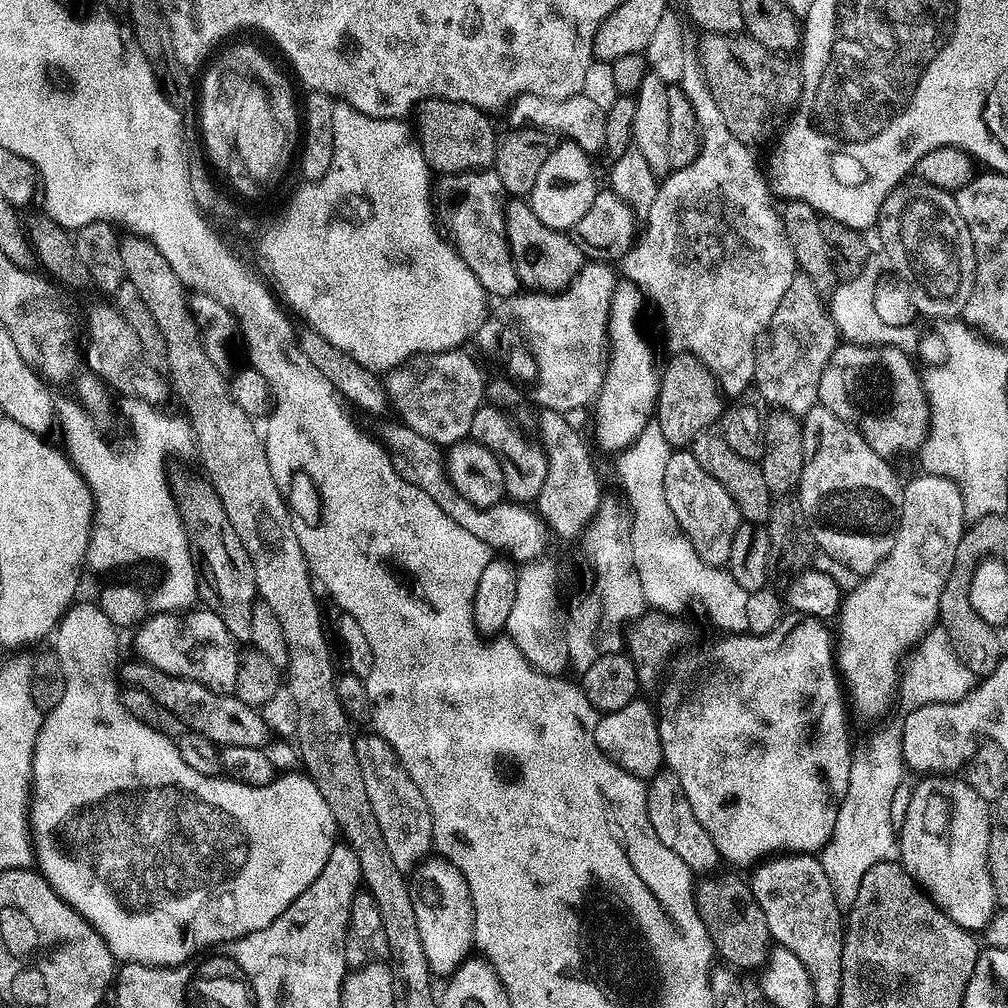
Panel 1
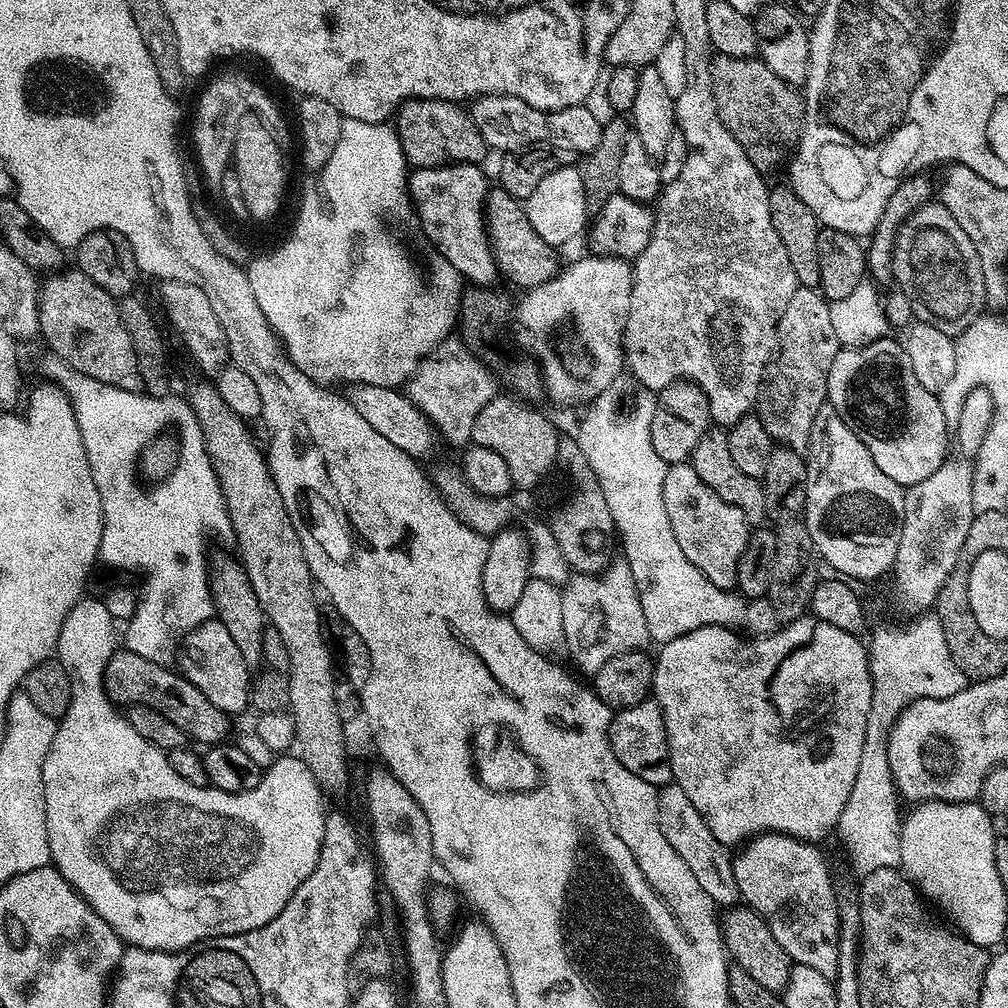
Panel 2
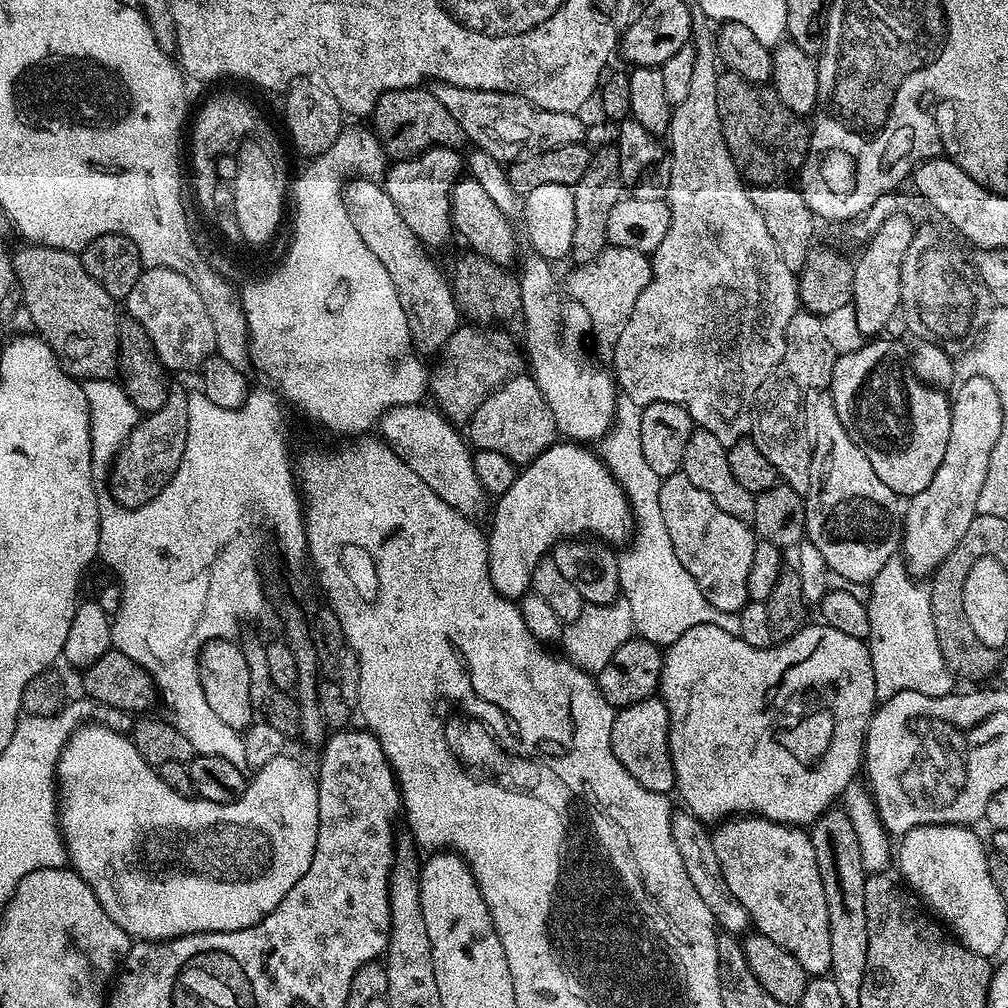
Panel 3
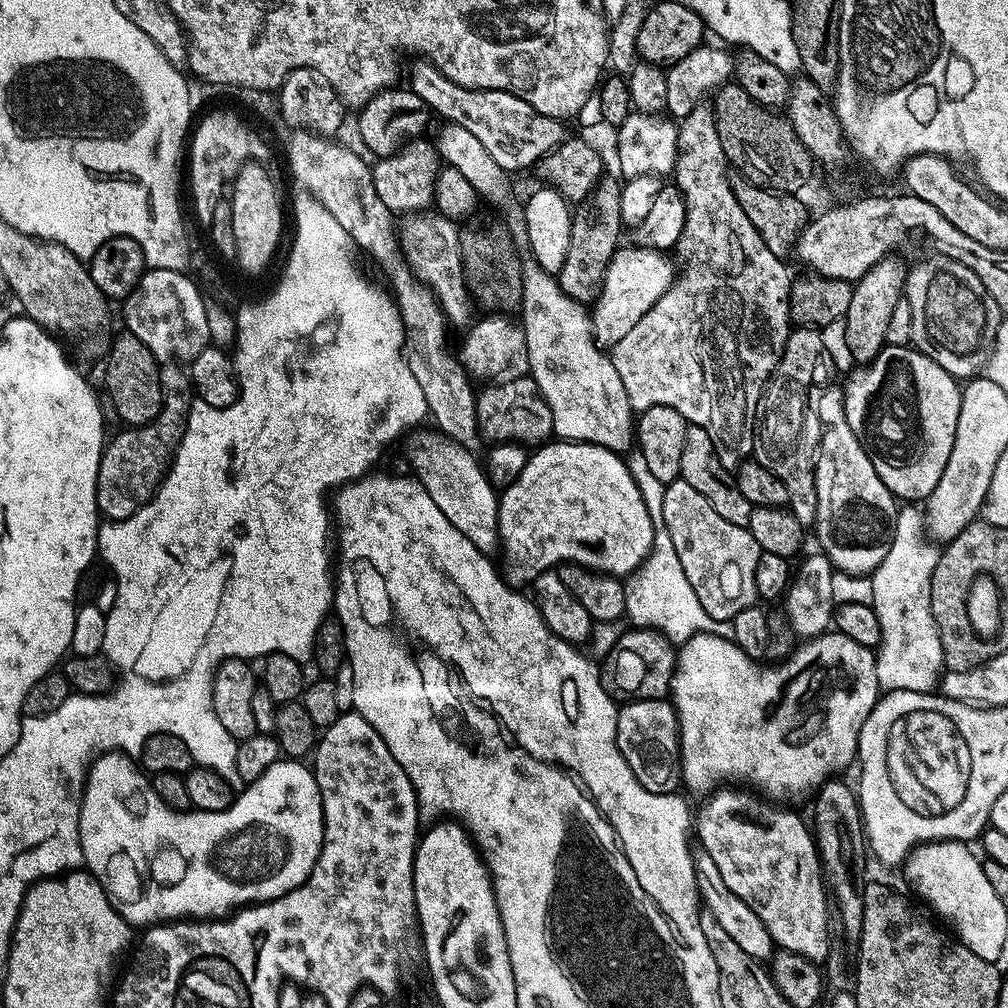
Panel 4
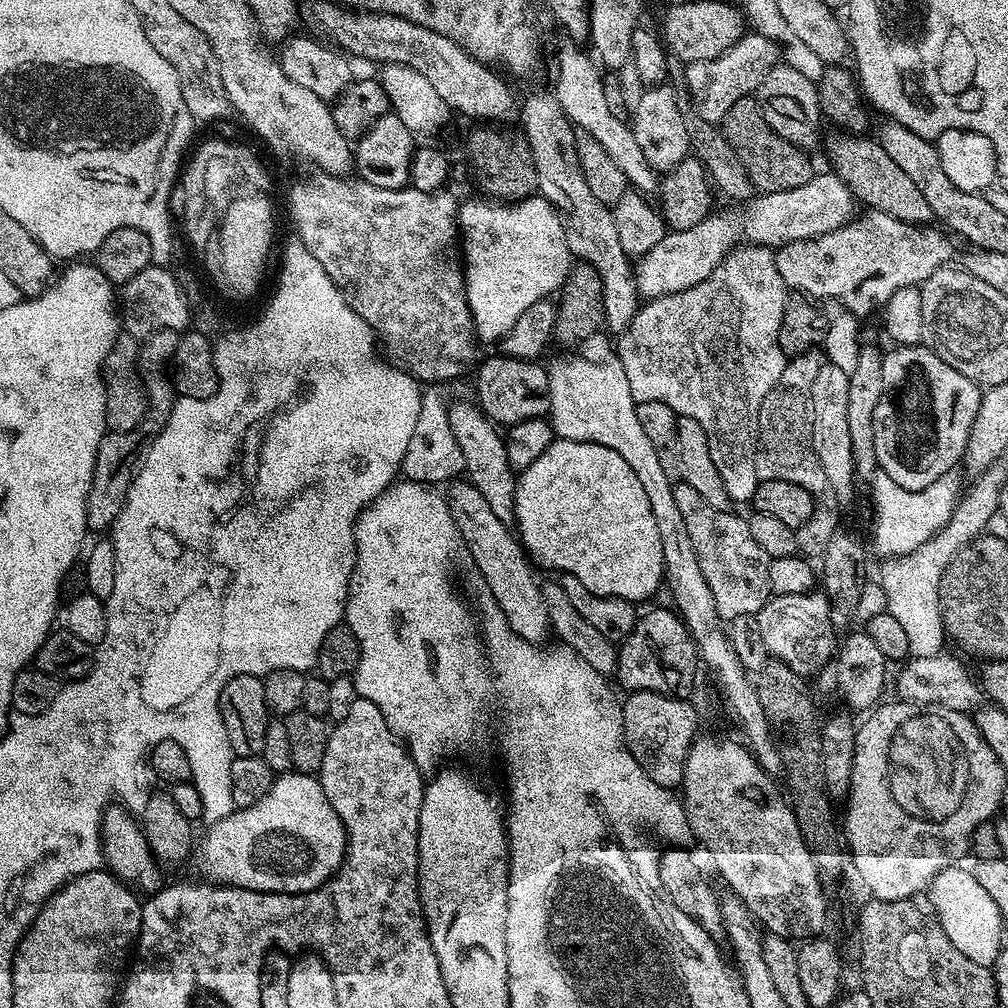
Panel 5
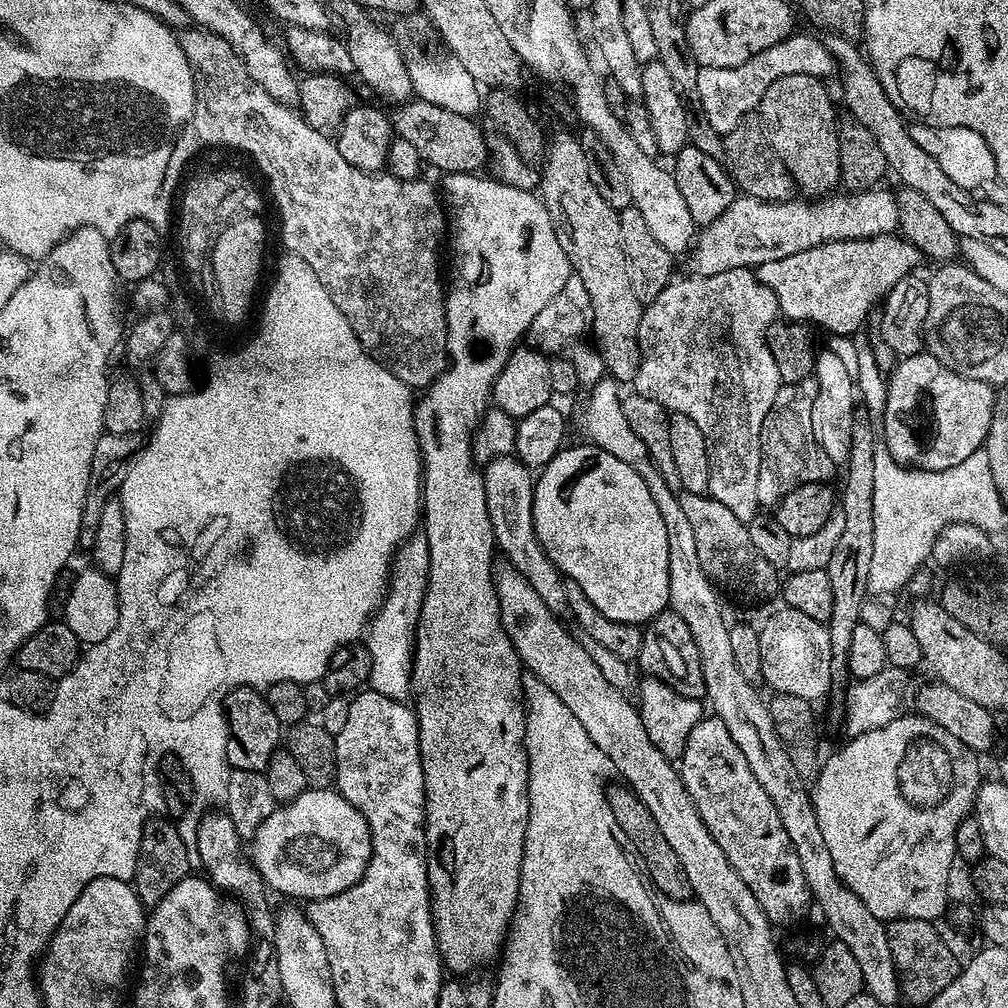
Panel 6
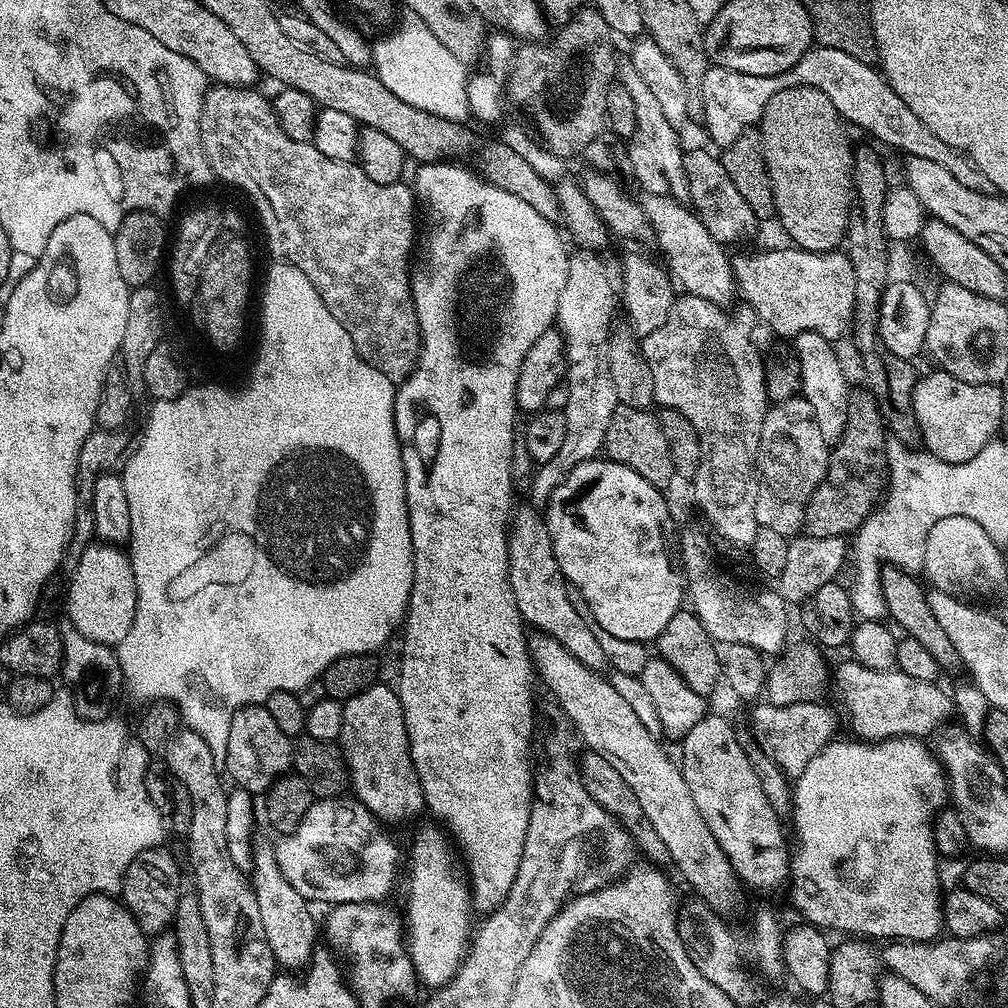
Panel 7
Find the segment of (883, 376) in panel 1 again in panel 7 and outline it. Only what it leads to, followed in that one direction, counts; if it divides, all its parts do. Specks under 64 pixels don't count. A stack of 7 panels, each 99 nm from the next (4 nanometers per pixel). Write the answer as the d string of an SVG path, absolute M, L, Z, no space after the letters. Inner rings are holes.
M943 370L921 375L914 390L914 414L923 447L946 462L966 462L1001 431L1002 390L994 384L971 384Z

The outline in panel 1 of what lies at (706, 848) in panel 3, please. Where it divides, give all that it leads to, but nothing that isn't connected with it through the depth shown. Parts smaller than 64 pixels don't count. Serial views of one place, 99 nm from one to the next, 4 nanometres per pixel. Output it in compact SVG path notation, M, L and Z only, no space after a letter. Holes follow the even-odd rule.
M663 768L658 775L649 780L646 790L646 810L649 822L660 842L670 850L674 850L678 858L686 862L690 871L694 874L712 874L717 871L716 863L721 863L721 854L714 846L712 836L705 830L703 821L685 798L682 784L672 769Z

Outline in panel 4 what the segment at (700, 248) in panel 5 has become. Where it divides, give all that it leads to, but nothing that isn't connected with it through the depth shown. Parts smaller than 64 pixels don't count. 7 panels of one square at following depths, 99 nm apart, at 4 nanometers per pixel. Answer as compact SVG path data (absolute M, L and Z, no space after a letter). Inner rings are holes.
M620 246L612 256L600 284L600 295L591 309L590 315L596 333L596 342L601 346L617 344L627 331L642 319L642 314L666 294L666 290L674 283L672 264L663 251L655 248L625 248Z

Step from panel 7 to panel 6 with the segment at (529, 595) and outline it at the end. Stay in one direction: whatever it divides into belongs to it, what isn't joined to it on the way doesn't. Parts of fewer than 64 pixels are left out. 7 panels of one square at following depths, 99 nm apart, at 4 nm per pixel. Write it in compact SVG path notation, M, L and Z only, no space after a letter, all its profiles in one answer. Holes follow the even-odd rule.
M493 455L488 465L483 465L484 489L486 490L486 510L490 514L490 526L496 539L496 547L503 559L534 586L538 598L557 614L568 612L568 603L564 597L565 577L554 566L546 554L538 534L534 530L534 472L527 468L515 455Z

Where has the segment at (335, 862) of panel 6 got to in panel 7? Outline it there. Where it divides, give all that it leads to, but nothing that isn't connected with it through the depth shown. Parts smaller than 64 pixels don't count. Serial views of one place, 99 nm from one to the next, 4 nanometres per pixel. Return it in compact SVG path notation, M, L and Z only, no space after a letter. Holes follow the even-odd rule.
M355 798L316 800L293 833L281 835L275 841L278 866L286 874L286 882L309 902L317 900L327 906L384 902L396 884L396 871L400 868L400 848L388 832L391 831Z

